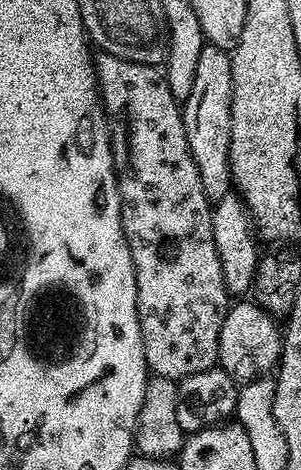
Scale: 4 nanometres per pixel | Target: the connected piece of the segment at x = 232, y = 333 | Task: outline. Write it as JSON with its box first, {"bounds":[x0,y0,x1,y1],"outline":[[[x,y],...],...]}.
{"bounds":[218,299,283,383],"outline":[[[250,299],[239,301],[242,301],[239,305],[238,302],[231,304],[226,310],[226,318],[220,327],[218,365],[228,371],[228,375],[232,375],[235,381],[245,383],[267,376],[279,364],[283,330],[274,314],[267,309],[261,309]]]}

